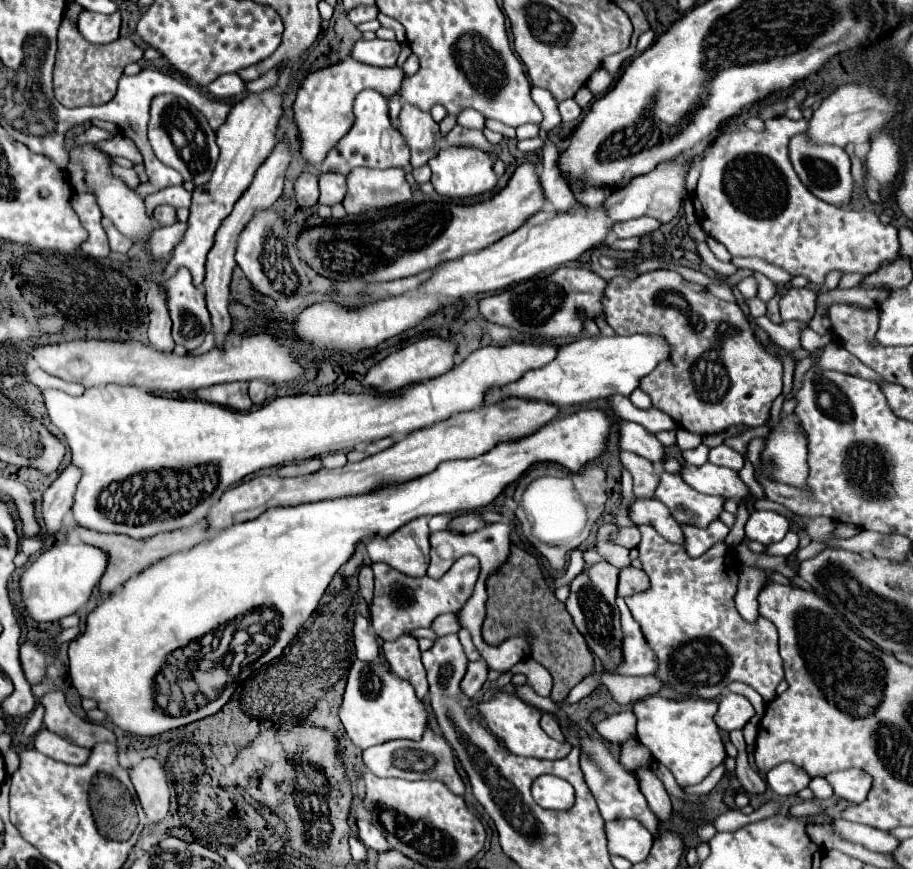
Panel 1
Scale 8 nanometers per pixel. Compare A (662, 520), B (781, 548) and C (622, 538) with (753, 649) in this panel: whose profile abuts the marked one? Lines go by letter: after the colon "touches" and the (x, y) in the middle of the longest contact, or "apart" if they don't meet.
A: touches (661, 535)
B: apart
C: touches (640, 536)

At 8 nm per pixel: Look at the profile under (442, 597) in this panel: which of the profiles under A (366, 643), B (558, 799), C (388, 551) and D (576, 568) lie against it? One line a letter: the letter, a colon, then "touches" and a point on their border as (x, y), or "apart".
A: touches (371, 629)
B: apart
C: touches (399, 571)
D: apart

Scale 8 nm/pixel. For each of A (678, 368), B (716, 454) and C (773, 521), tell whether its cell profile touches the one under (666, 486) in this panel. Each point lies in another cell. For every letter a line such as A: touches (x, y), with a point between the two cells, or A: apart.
A: apart
B: apart
C: apart

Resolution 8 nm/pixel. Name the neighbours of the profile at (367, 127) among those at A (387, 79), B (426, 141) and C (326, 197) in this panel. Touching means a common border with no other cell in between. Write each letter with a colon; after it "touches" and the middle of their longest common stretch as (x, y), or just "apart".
A: touches (353, 120)
B: touches (406, 142)
C: touches (333, 171)

